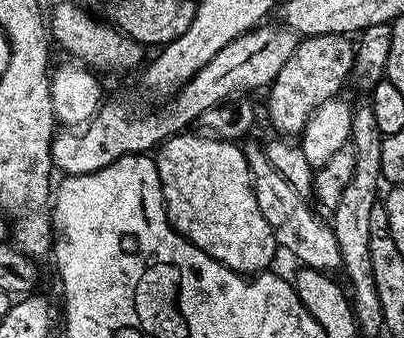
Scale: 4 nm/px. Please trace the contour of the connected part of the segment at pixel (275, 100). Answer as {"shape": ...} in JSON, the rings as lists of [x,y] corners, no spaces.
{"shape":[[[325,34],[324,36],[303,37],[296,52],[288,56],[284,68],[276,72],[276,80],[268,87],[264,114],[270,117],[277,133],[282,136],[301,135],[308,124],[308,116],[320,108],[329,98],[337,98],[343,93],[342,85],[346,77],[351,77],[354,69],[355,43],[345,34]]]}

